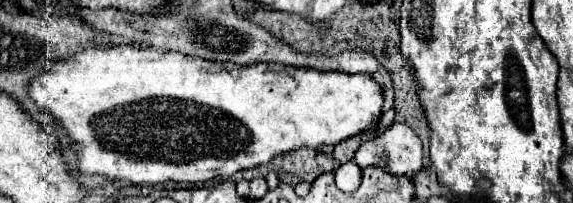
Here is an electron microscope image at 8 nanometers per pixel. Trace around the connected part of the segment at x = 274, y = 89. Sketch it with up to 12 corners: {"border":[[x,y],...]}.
{"border":[[87,48],[81,174],[207,182],[375,128],[369,74]]}

